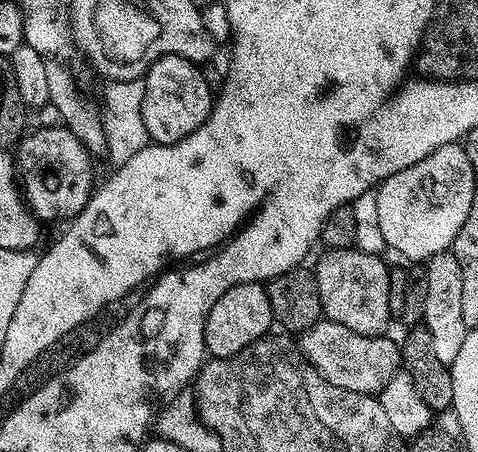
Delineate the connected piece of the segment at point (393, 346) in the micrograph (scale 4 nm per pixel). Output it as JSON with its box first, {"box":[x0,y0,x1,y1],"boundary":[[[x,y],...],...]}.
{"box":[298,318,401,395],"boundary":[[[329,318],[315,323],[308,331],[298,336],[302,358],[329,385],[349,389],[353,393],[375,395],[401,367],[401,347],[398,342],[383,335],[362,335],[337,325]]]}

